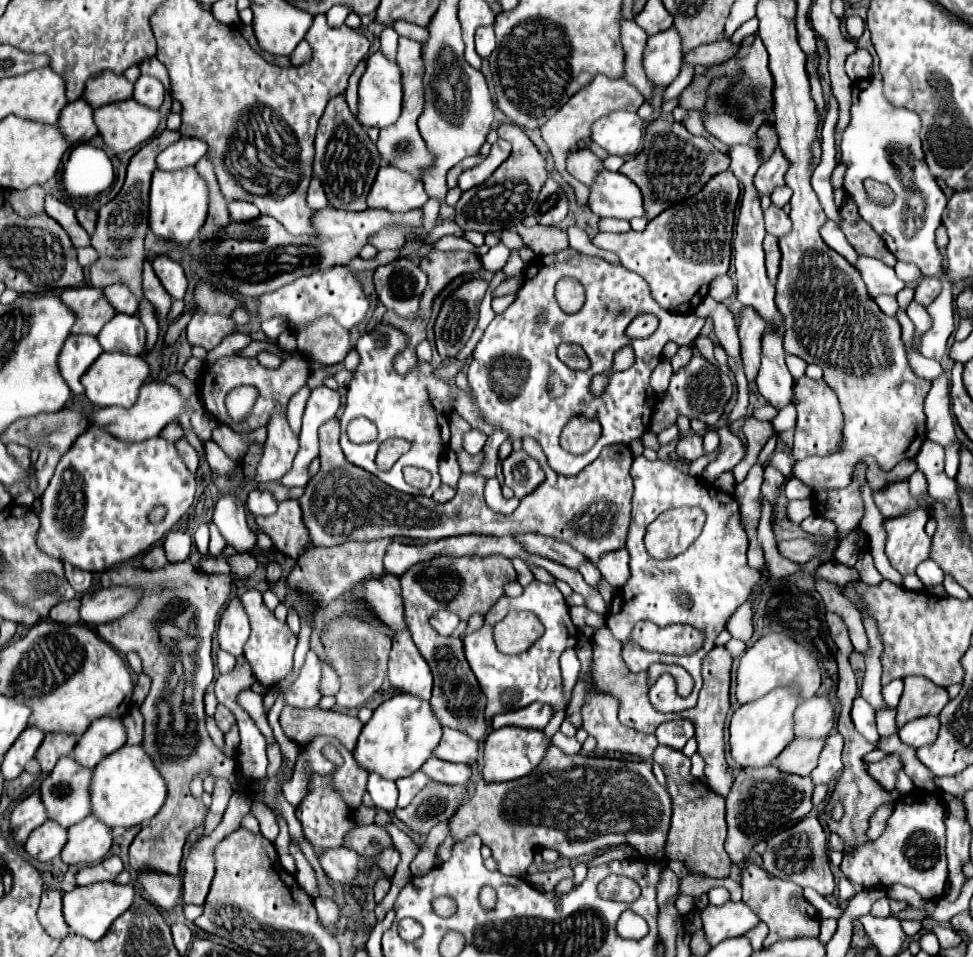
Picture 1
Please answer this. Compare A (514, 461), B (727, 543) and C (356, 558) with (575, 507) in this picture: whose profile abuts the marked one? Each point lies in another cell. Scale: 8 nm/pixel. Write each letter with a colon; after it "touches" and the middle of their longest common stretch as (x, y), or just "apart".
A: touches (541, 469)
B: touches (631, 502)
C: touches (350, 541)

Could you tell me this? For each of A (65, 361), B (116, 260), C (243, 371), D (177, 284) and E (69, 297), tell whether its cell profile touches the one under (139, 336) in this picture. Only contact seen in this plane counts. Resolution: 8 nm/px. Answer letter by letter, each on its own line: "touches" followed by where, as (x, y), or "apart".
A: touches (100, 343)
B: apart
C: apart
D: apart
E: touches (106, 323)

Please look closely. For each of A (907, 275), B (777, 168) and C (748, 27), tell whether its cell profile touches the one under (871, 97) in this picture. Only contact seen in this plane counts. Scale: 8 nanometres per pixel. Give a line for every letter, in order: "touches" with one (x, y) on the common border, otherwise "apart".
A: touches (913, 263)
B: apart
C: apart

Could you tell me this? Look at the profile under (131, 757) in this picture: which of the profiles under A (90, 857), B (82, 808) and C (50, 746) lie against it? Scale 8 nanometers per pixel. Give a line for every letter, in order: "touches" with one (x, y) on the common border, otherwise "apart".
A: touches (103, 822)
B: touches (90, 792)
C: apart

